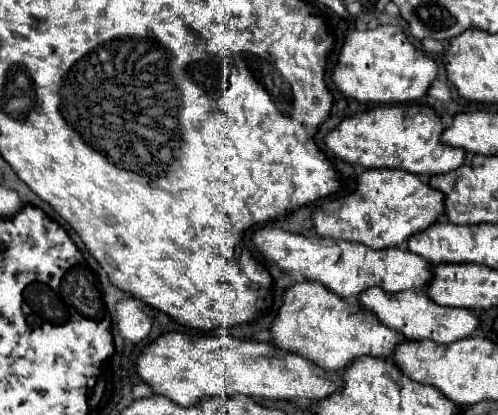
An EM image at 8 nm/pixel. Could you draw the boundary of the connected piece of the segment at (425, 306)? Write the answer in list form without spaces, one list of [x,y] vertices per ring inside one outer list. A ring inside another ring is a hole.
[[[371,287],[371,289],[363,291],[357,299],[365,311],[373,313],[379,321],[383,321],[383,325],[395,329],[397,333],[401,333],[405,339],[411,339],[411,341],[413,339],[431,339],[437,345],[447,345],[457,339],[469,337],[479,325],[479,319],[473,311],[435,305],[423,291],[399,291],[399,293],[389,295],[381,287]]]

